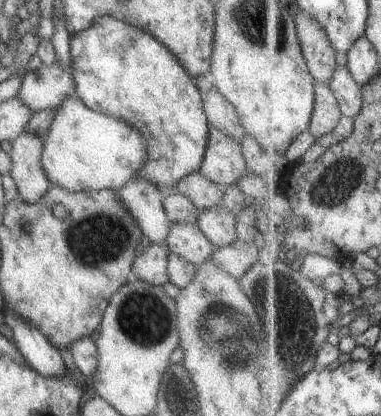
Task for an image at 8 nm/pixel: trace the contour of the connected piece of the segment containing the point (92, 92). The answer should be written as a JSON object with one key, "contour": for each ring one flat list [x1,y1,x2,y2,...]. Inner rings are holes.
{"contour":[[98,17,69,38,71,75,76,96,94,112,112,115,139,131,145,142,144,160,135,176,156,189,170,189,183,176,198,171,202,162,209,124,194,82,168,49,144,30,112,17]]}

